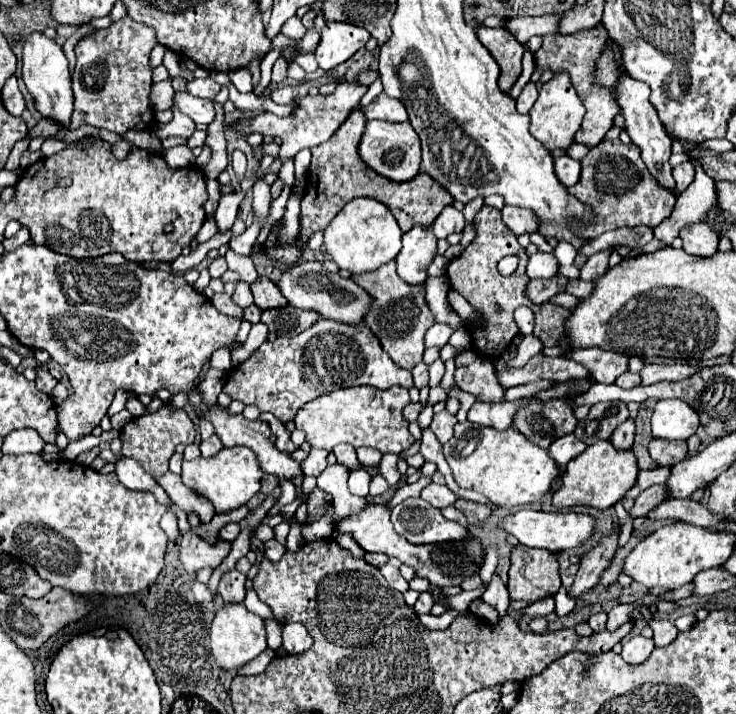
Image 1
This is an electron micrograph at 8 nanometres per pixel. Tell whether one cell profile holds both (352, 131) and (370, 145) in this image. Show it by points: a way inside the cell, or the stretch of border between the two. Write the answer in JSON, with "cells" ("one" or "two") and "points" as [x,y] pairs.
{"cells":"two","points":[[367,120],[365,131],[359,144],[359,154],[362,161],[370,169],[392,181],[400,183],[410,181],[410,179],[413,179],[421,172]]}

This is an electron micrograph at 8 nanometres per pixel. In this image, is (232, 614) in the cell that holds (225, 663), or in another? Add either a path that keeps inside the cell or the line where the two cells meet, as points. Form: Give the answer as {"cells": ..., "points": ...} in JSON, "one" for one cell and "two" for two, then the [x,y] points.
{"cells":"one","points":[[232,639]]}

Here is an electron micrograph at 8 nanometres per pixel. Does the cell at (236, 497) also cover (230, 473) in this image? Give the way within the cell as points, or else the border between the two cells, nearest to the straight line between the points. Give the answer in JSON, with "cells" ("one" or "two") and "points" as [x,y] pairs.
{"cells":"one","points":[[234,485]]}

